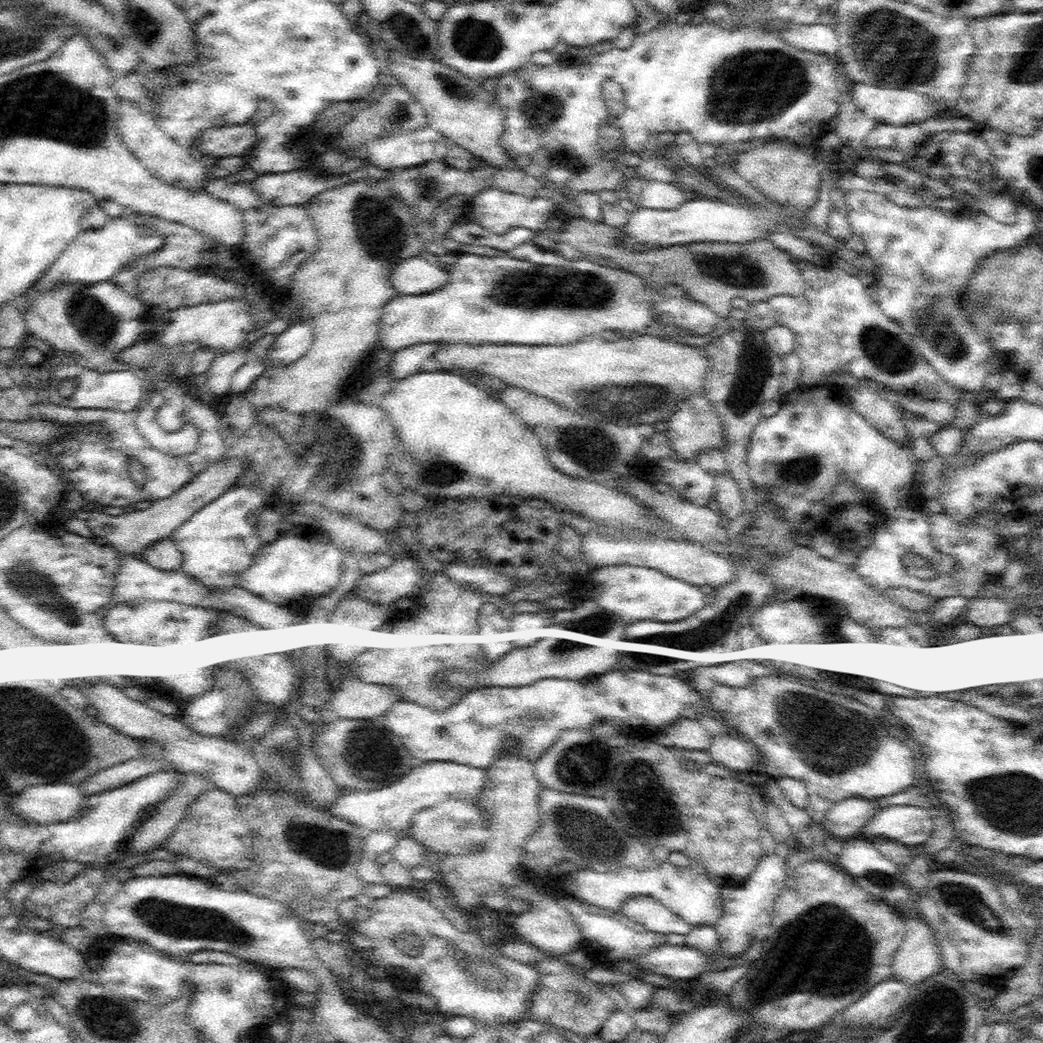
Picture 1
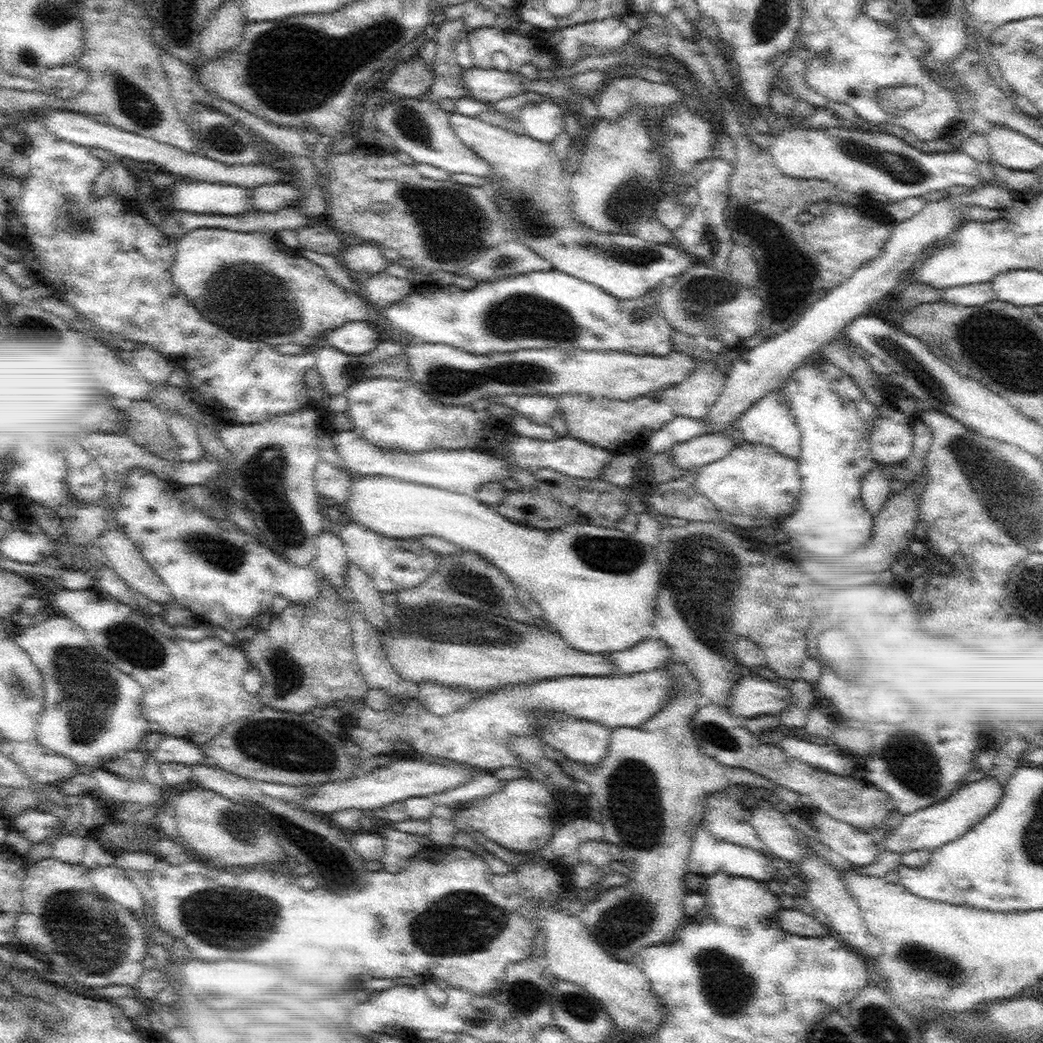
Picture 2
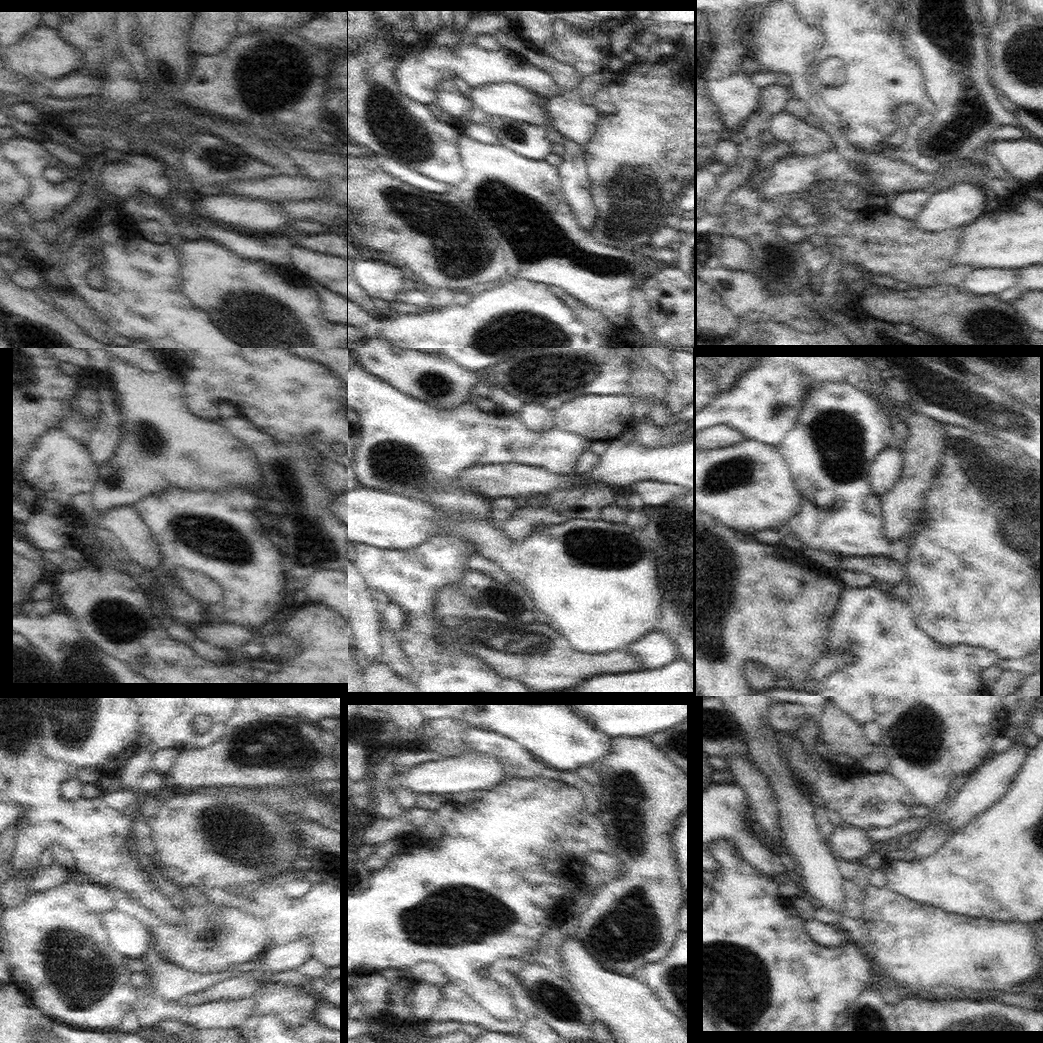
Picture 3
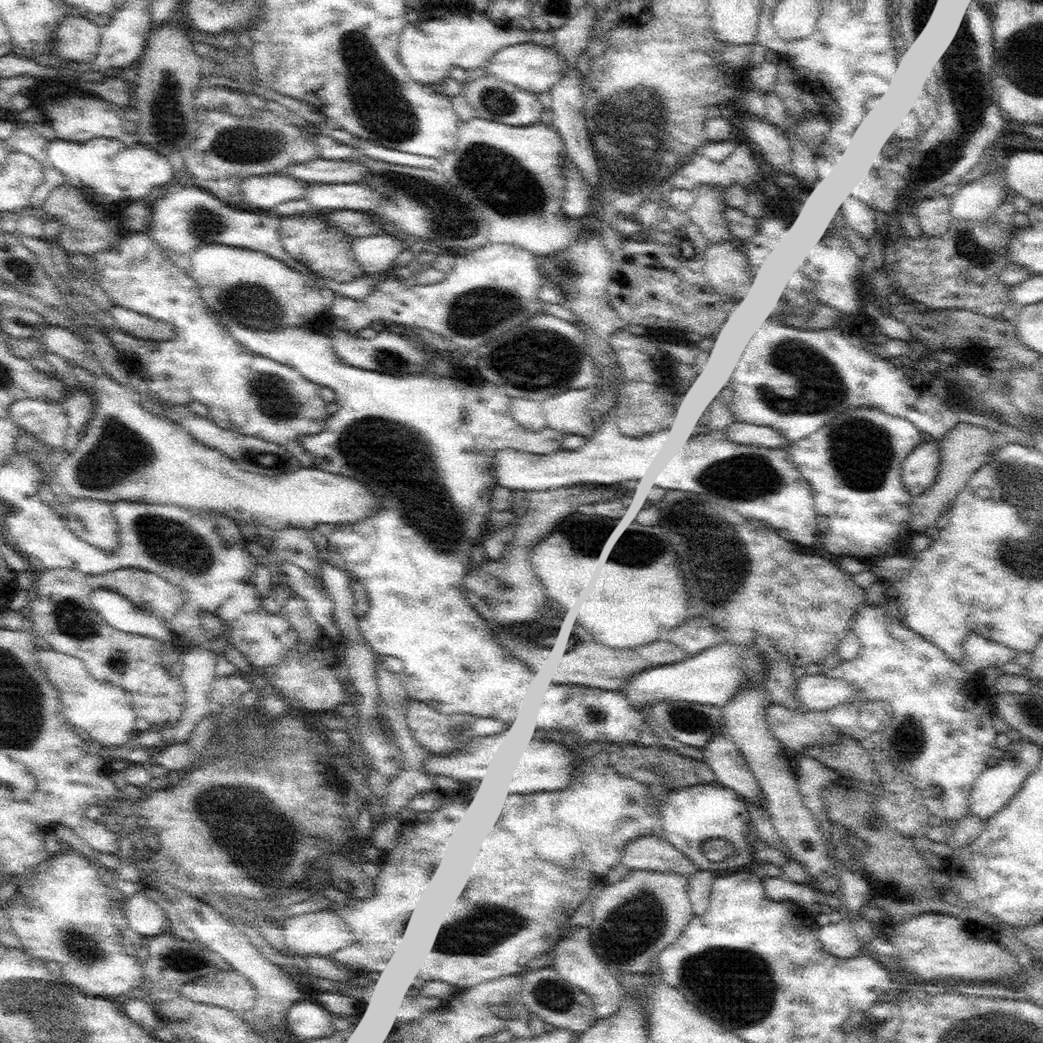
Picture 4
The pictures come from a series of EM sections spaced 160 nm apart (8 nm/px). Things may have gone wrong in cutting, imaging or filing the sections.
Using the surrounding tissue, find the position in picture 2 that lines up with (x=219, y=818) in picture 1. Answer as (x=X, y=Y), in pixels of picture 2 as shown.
(x=841, y=258)

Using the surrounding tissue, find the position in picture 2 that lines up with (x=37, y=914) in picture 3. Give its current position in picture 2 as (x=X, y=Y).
(x=50, y=881)

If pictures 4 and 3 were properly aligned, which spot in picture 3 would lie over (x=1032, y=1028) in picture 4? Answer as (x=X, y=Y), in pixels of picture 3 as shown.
(x=1019, y=1018)

